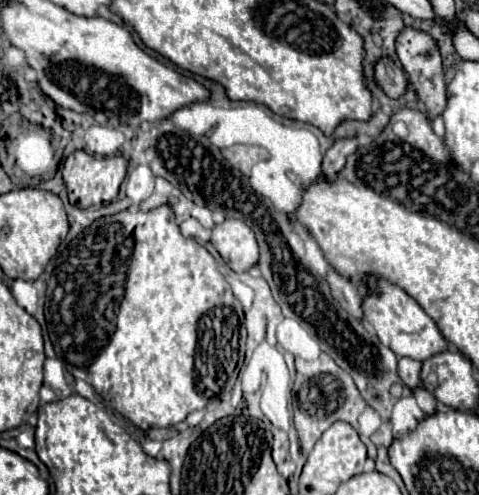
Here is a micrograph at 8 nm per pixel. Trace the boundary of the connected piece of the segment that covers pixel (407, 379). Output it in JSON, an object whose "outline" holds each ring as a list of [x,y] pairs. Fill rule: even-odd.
{"outline":[[[409,357],[399,359],[399,375],[409,389],[417,389],[417,387],[421,389],[423,387],[423,383],[419,383],[419,367],[421,367],[421,361],[415,361]]]}

